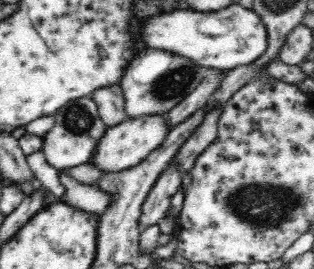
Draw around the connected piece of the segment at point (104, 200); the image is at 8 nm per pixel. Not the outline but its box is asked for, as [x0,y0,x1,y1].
[58,170,115,221]

